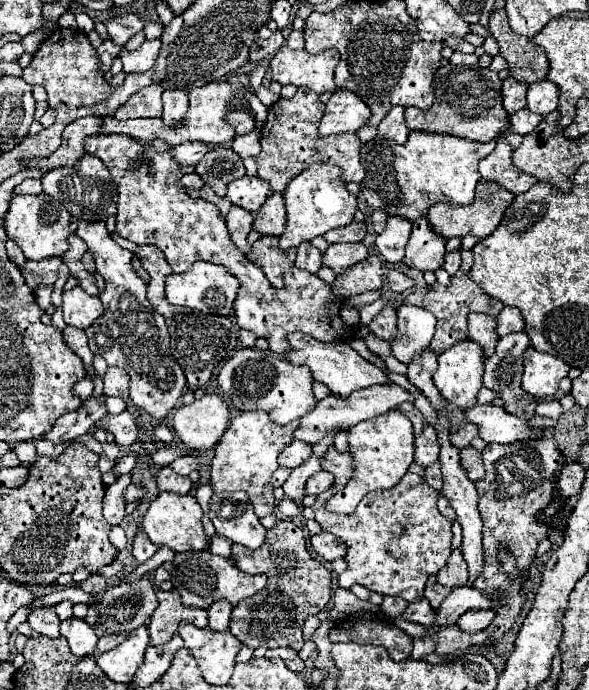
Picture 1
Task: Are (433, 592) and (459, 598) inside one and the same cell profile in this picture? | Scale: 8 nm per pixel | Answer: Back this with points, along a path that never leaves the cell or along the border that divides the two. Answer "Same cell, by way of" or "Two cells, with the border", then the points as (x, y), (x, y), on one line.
Two cells, with the border (436, 610), (440, 609), (440, 605), (442, 605), (442, 603), (446, 600), (446, 597), (450, 596), (450, 593), (452, 593), (455, 587)

